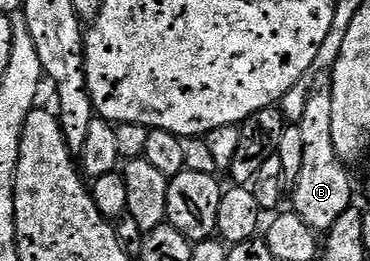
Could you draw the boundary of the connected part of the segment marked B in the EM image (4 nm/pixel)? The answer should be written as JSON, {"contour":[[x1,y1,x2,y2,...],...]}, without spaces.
{"contour":[[328,89,310,93,305,100,299,127,303,134,303,166,292,187,292,209,314,232,327,232,343,212,353,205,353,186,349,183,346,163,335,152,335,140,331,140,331,100]]}

